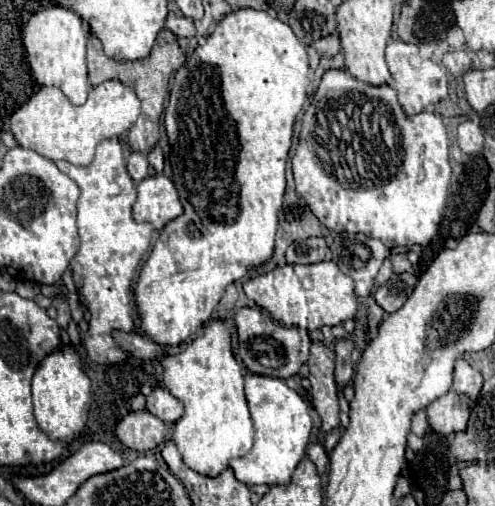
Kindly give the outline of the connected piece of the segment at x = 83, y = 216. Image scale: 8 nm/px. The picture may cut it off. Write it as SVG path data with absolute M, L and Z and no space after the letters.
M118 139L102 141L96 149L94 161L88 167L74 167L68 161L56 161L56 165L80 187L78 233L82 243L78 253L70 261L70 267L76 289L80 293L80 301L86 303L90 311L90 327L84 335L84 347L92 361L100 365L114 365L130 357L128 351L116 345L112 333L116 329L134 333L136 329L130 293L136 269L140 265L142 253L146 253L150 247L154 229L148 223L136 223L132 219L136 187L124 167L124 155Z

